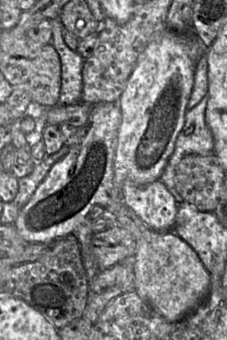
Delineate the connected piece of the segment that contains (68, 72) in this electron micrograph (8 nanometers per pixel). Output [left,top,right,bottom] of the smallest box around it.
[50,19,85,106]

